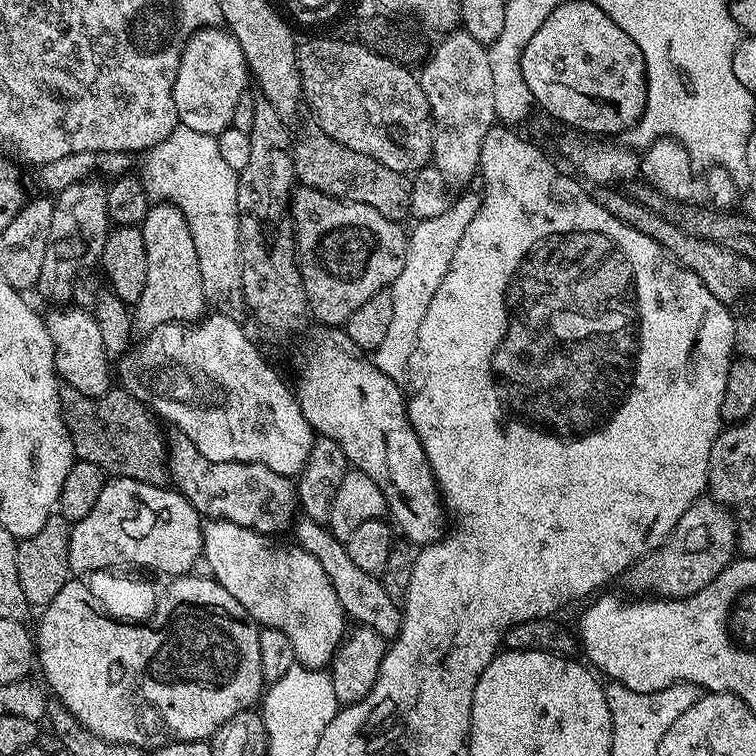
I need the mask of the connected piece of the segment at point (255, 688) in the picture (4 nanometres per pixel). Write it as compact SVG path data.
M191 574L177 576L171 581L168 589L163 590L162 595L157 599L155 613L150 622L142 623L138 628L132 628L126 622L112 619L111 616L98 610L94 604L94 594L90 594L87 583L80 578L69 578L62 590L48 605L39 613L40 629L34 632L34 656L38 661L38 668L44 671L43 683L50 689L51 695L59 703L64 705L74 718L86 726L95 736L101 736L114 742L123 744L133 744L145 750L155 750L161 748L163 744L173 744L174 742L190 742L191 740L208 740L234 714L249 711L252 704L261 699L262 693L266 688L266 681L262 674L262 650L260 649L260 628L252 615L244 609L226 590L218 583L215 578L206 579L194 577Z

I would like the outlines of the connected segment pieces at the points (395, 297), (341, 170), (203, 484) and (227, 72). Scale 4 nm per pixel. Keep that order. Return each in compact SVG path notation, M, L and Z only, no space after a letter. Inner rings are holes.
M468 192L459 199L453 199L449 208L437 217L417 219L408 232L408 249L406 250L406 266L402 266L402 274L394 278L390 285L394 314L390 318L390 327L382 338L382 346L374 349L374 362L386 378L401 386L408 384L410 358L414 354L414 346L418 342L418 330L422 330L422 318L426 318L426 310L430 310L430 301L438 294L438 286L442 286L442 278L446 278L446 270L450 270L450 262L454 258L454 250L458 250L458 242L462 242L462 234L470 222L474 222L474 214L480 209L481 193Z
M309 126L292 146L292 165L301 185L316 188L319 192L335 193L339 199L351 200L357 204L368 204L386 218L400 222L406 212L402 205L409 199L410 180L407 175L382 166L374 158L341 146L325 136L319 128Z
M173 431L167 437L167 468L168 476L176 491L181 492L184 497L196 507L201 517L208 520L225 520L234 522L234 526L246 526L255 532L265 534L277 534L284 527L293 523L298 512L298 497L296 495L296 484L282 474L274 474L261 464L243 464L242 462L210 462L205 456L182 433Z
M223 27L202 28L184 45L184 53L174 78L174 106L181 124L202 134L217 137L232 127L234 105L249 87L250 73L242 46Z

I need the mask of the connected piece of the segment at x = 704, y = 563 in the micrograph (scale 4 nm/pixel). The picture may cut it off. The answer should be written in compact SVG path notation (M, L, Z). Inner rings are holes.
M711 498L693 500L667 540L628 569L626 581L636 594L647 594L662 600L685 600L710 586L725 566L732 563L737 552L738 537L733 512Z

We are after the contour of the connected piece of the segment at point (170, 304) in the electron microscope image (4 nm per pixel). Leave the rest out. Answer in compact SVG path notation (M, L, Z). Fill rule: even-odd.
M153 203L139 230L146 242L146 286L134 305L135 331L147 334L163 324L199 321L205 315L206 301L197 251L182 210L172 204Z

